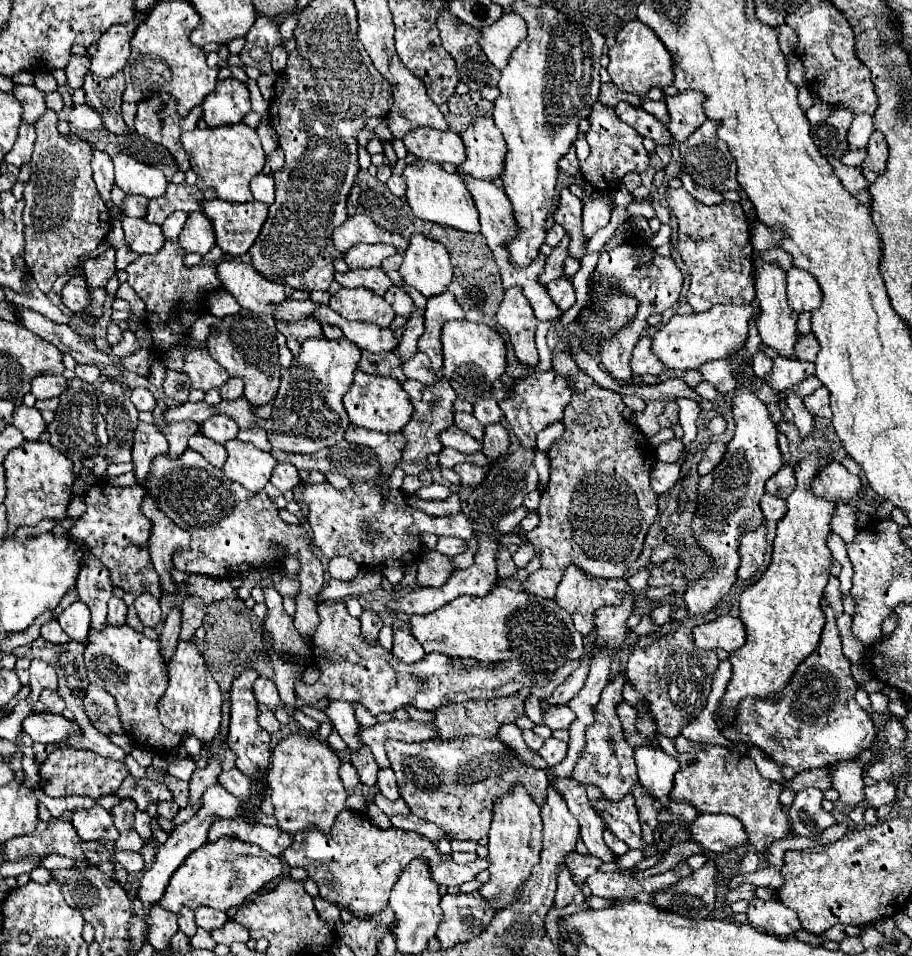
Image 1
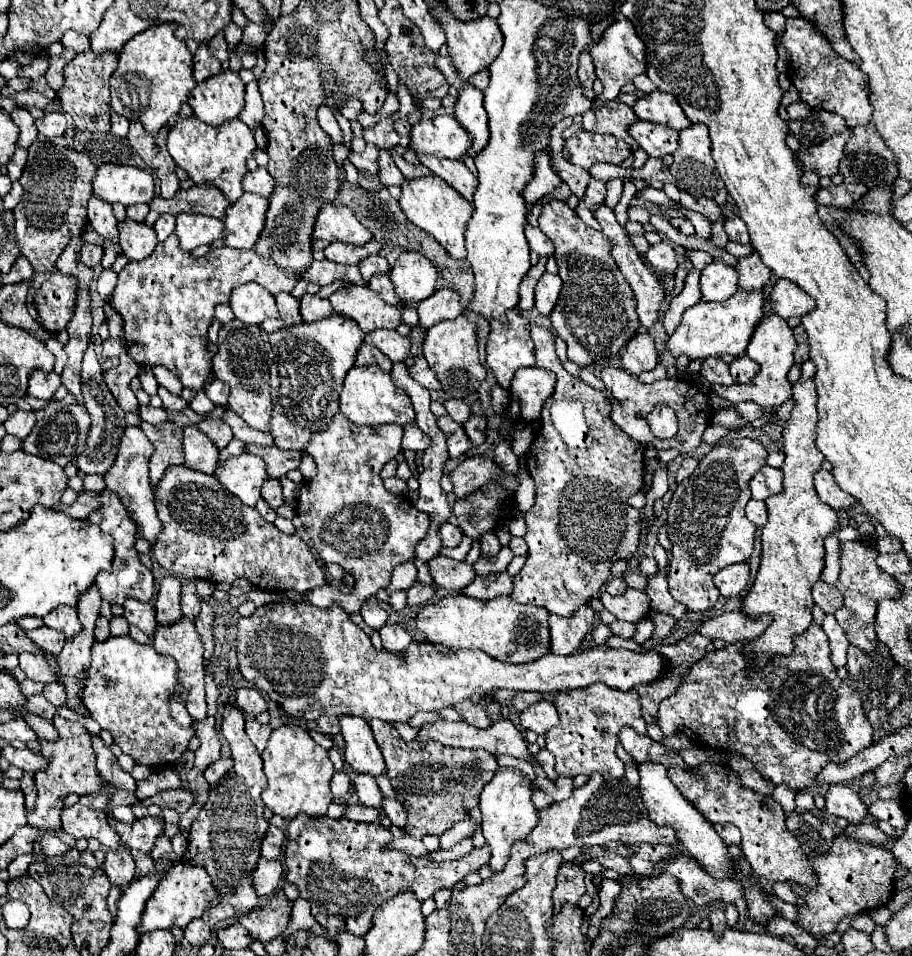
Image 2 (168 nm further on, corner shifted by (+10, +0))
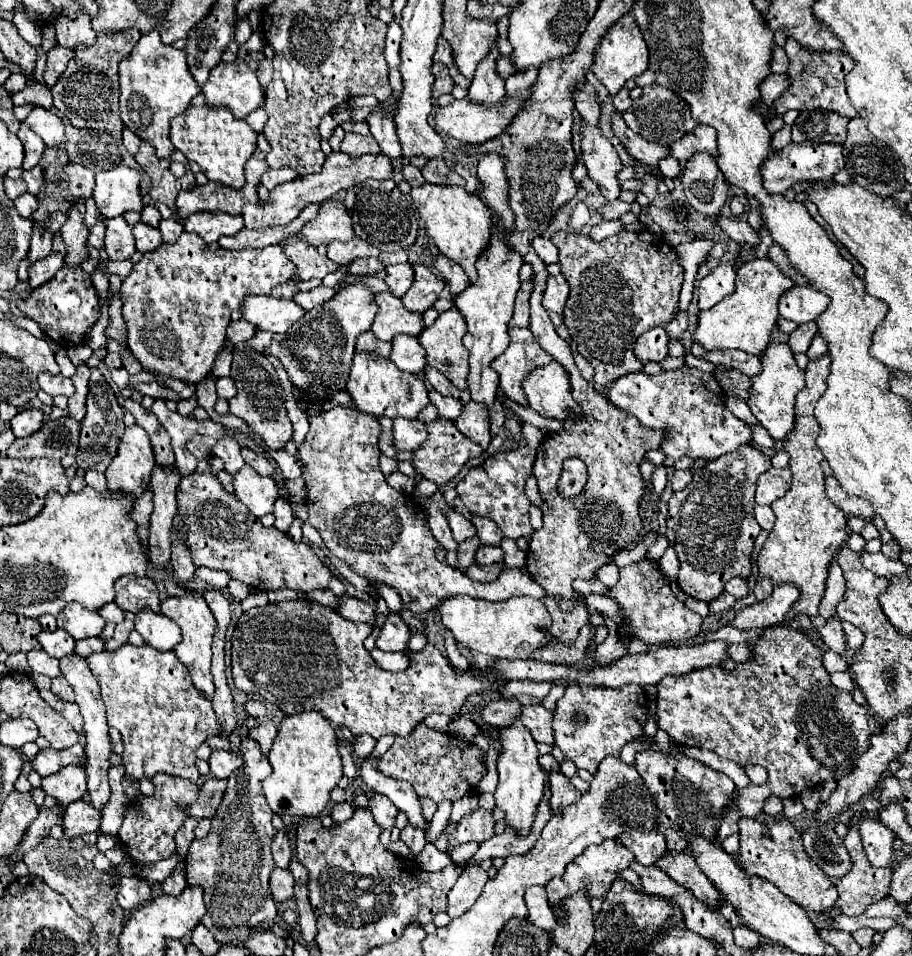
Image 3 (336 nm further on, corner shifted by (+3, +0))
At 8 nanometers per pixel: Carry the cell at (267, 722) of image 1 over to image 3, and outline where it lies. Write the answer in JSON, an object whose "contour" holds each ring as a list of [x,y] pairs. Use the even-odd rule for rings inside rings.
{"contour":[[[272,722],[260,724],[260,726],[252,728],[252,730],[248,732],[248,736],[260,744],[260,748],[262,748],[264,754],[268,754],[270,744],[272,744],[272,740],[274,740],[274,736],[276,736],[276,726],[274,726]]]}

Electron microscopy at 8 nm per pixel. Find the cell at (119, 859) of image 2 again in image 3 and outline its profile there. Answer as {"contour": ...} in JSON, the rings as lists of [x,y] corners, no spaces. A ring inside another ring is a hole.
{"contour":[[[136,876],[118,880],[118,904],[124,910],[132,910],[132,908],[136,908],[148,900],[150,900],[148,882],[144,882]]]}

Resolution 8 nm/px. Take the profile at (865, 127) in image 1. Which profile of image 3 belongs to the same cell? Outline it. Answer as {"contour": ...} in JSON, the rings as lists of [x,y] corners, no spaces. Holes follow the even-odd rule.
{"contour":[[[788,144],[778,154],[768,158],[762,168],[762,182],[770,194],[784,194],[792,184],[800,180],[830,180],[840,168],[844,168],[844,156],[840,144]]]}

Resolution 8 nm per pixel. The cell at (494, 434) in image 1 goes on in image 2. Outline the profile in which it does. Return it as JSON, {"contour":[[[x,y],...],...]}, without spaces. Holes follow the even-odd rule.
{"contour":[[[471,416],[471,418],[463,424],[463,428],[465,428],[469,440],[471,440],[475,446],[479,446],[479,444],[485,442],[485,438],[487,438],[487,436],[485,436],[485,430],[487,430],[485,418],[481,418],[481,416]]]}

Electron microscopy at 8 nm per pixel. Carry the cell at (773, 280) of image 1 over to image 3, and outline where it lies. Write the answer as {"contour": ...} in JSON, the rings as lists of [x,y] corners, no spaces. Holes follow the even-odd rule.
{"contour":[[[776,342],[768,346],[762,356],[762,372],[752,378],[752,388],[748,390],[750,394],[748,406],[774,440],[784,442],[788,434],[794,430],[794,400],[802,388],[804,388],[804,372],[796,366],[796,360],[788,344]]]}

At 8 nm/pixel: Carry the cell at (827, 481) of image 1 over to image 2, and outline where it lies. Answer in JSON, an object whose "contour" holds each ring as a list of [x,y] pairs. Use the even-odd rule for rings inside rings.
{"contour":[[[819,470],[815,474],[815,490],[817,490],[817,496],[821,498],[821,502],[829,504],[833,510],[845,510],[855,502],[855,498],[851,494],[843,492],[839,486],[835,486],[835,478],[827,470]]]}

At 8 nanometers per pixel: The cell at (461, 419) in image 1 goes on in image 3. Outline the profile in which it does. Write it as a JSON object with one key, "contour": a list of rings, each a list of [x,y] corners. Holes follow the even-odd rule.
{"contour":[[[436,418],[434,422],[428,422],[426,424],[426,432],[428,432],[428,438],[426,442],[422,444],[422,448],[416,448],[412,454],[412,466],[416,468],[416,474],[420,474],[422,478],[426,480],[432,480],[436,482],[438,486],[450,482],[460,470],[462,466],[470,460],[470,458],[476,458],[484,452],[484,448],[476,442],[472,442],[470,438],[466,438],[456,426],[452,420],[446,420],[446,418]]]}

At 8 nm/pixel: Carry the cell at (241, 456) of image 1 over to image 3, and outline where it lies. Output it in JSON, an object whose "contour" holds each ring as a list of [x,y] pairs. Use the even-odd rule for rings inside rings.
{"contour":[[[248,464],[234,476],[234,488],[236,498],[246,504],[256,518],[270,514],[274,508],[274,500],[278,498],[274,480],[258,476]]]}

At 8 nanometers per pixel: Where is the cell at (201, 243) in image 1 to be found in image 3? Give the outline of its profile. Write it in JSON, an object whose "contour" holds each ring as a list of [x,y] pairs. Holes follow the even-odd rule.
{"contour":[[[196,212],[184,220],[184,230],[198,234],[206,244],[218,242],[220,236],[236,234],[244,228],[242,216],[226,212]]]}

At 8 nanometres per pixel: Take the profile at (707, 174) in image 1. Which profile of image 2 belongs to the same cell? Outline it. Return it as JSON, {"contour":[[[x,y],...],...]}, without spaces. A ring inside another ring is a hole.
{"contour":[[[693,124],[687,130],[679,132],[679,148],[673,152],[673,164],[669,166],[669,172],[673,174],[677,188],[687,190],[693,196],[707,196],[713,198],[725,184],[721,176],[715,172],[715,162],[711,156],[711,142],[707,136],[707,126],[705,124]]]}

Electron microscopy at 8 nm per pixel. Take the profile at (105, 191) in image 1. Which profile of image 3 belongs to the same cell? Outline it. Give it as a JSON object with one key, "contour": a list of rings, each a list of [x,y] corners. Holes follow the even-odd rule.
{"contour":[[[122,216],[118,218],[106,218],[106,240],[104,248],[110,260],[128,260],[134,252],[134,234],[132,228],[126,224]]]}

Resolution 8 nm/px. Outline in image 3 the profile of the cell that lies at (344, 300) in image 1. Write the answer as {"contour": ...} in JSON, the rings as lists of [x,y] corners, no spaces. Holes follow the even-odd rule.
{"contour":[[[376,294],[376,302],[378,302],[380,310],[374,318],[372,332],[378,340],[392,342],[392,338],[396,334],[420,336],[420,332],[424,330],[422,314],[408,312],[404,308],[402,300],[392,296],[392,294]]]}

